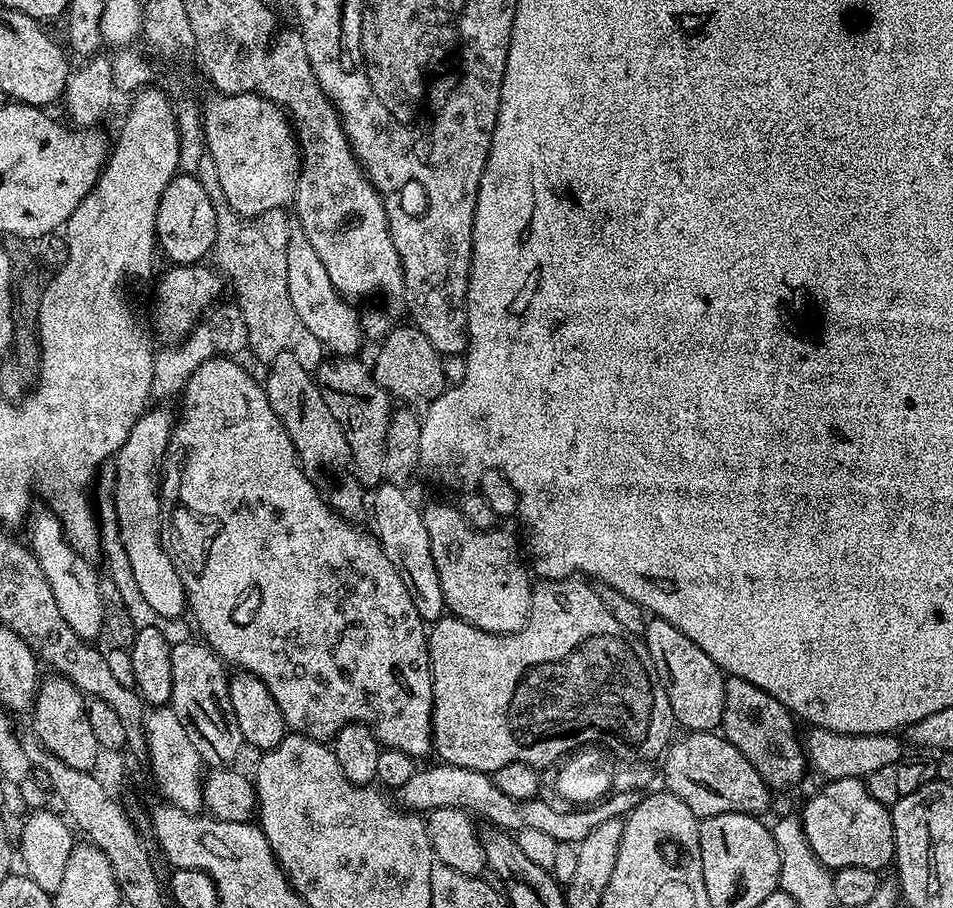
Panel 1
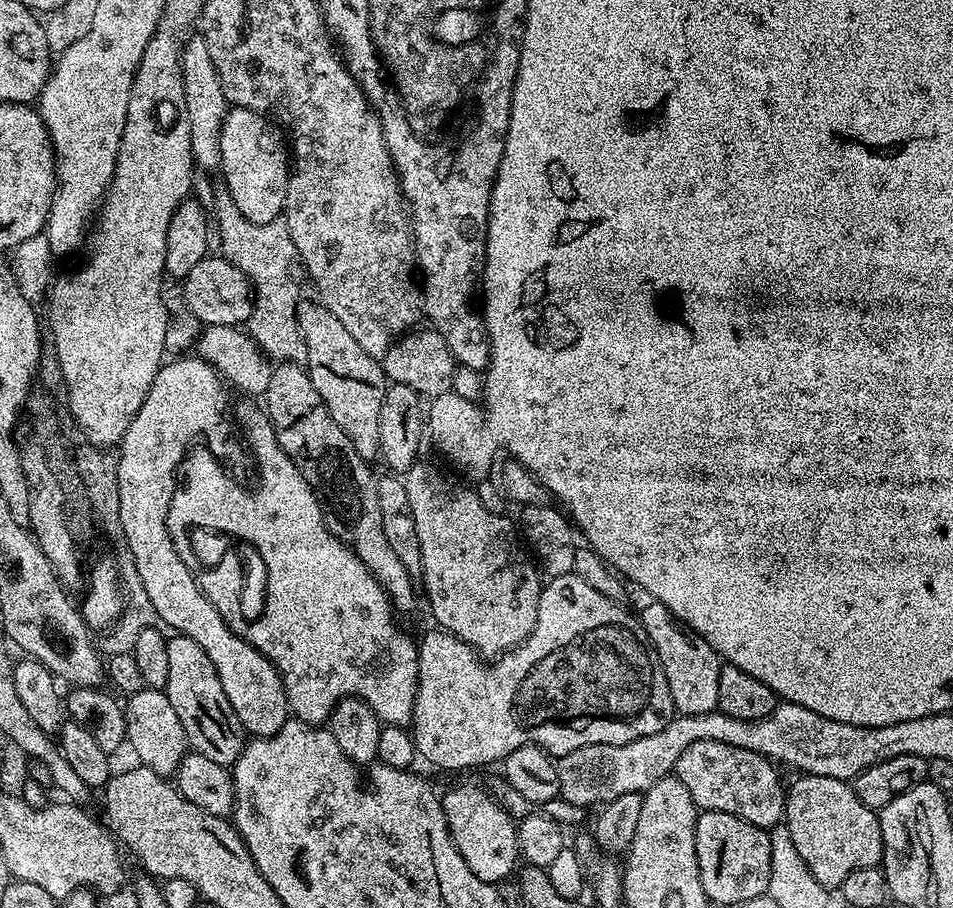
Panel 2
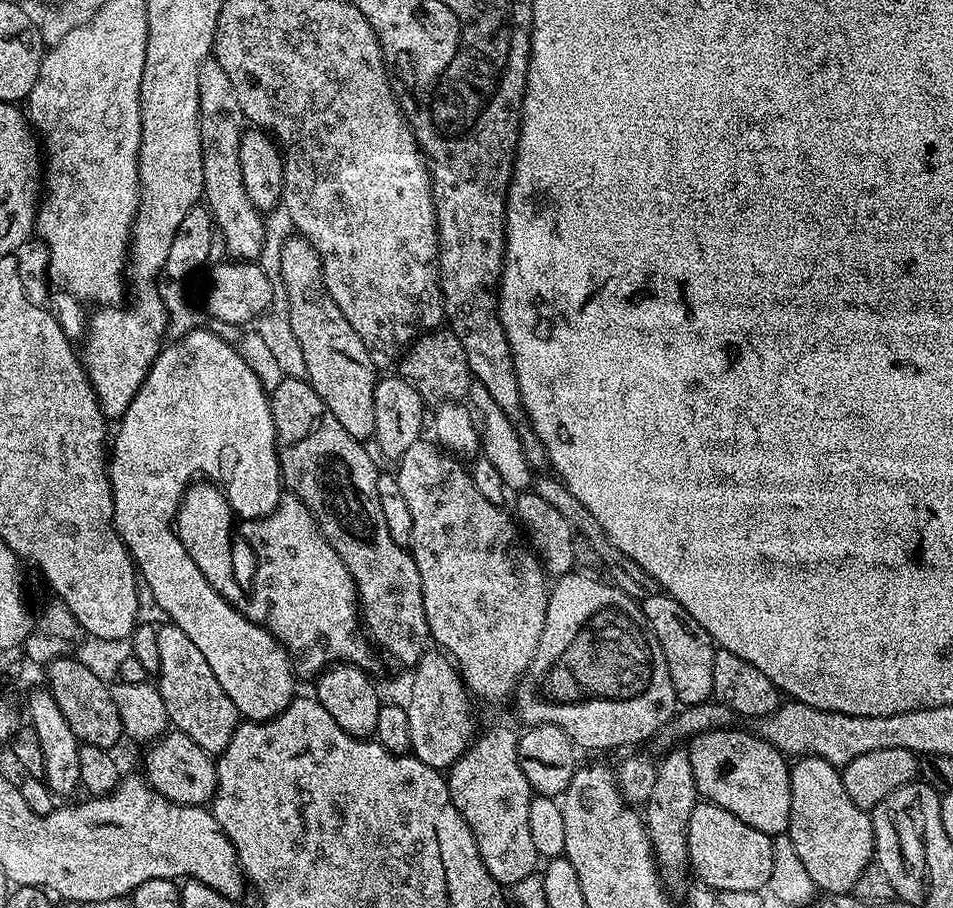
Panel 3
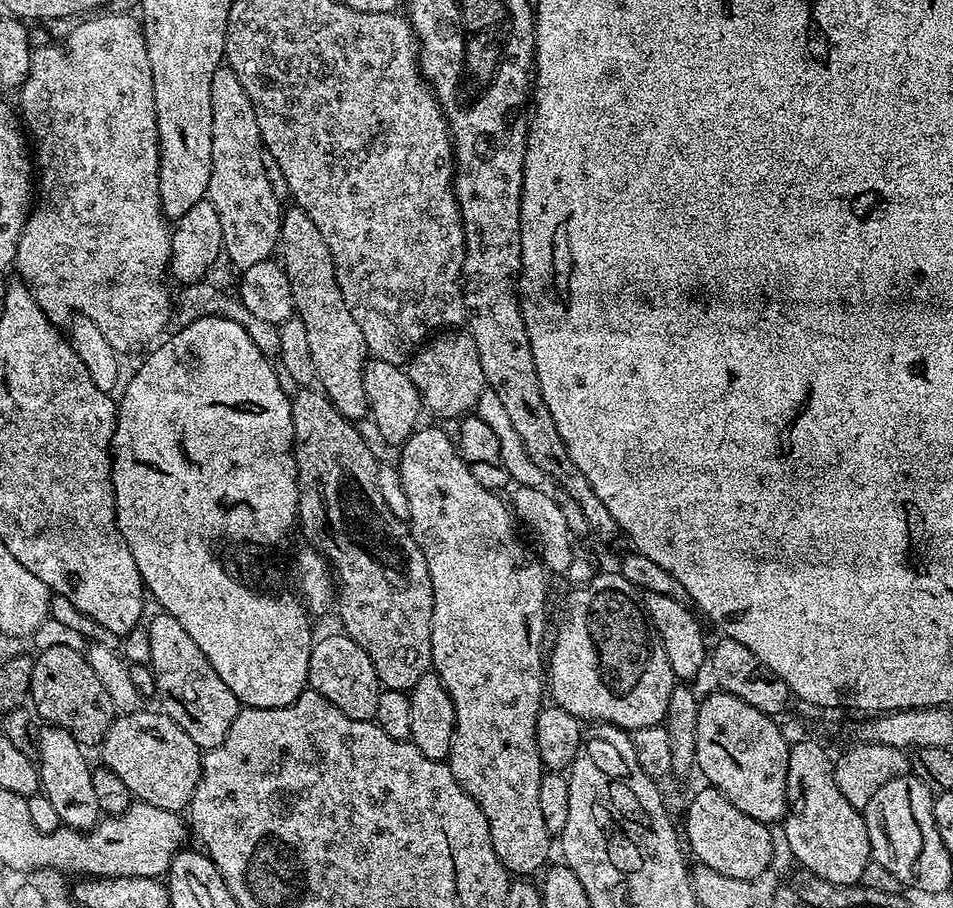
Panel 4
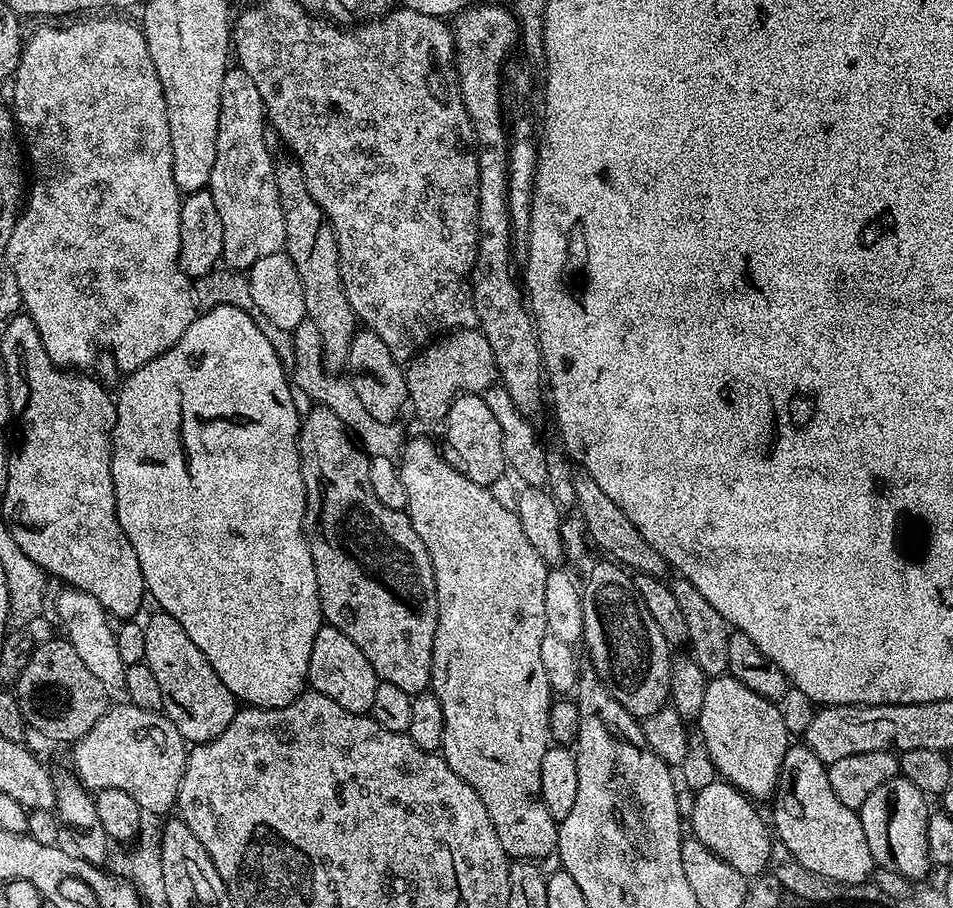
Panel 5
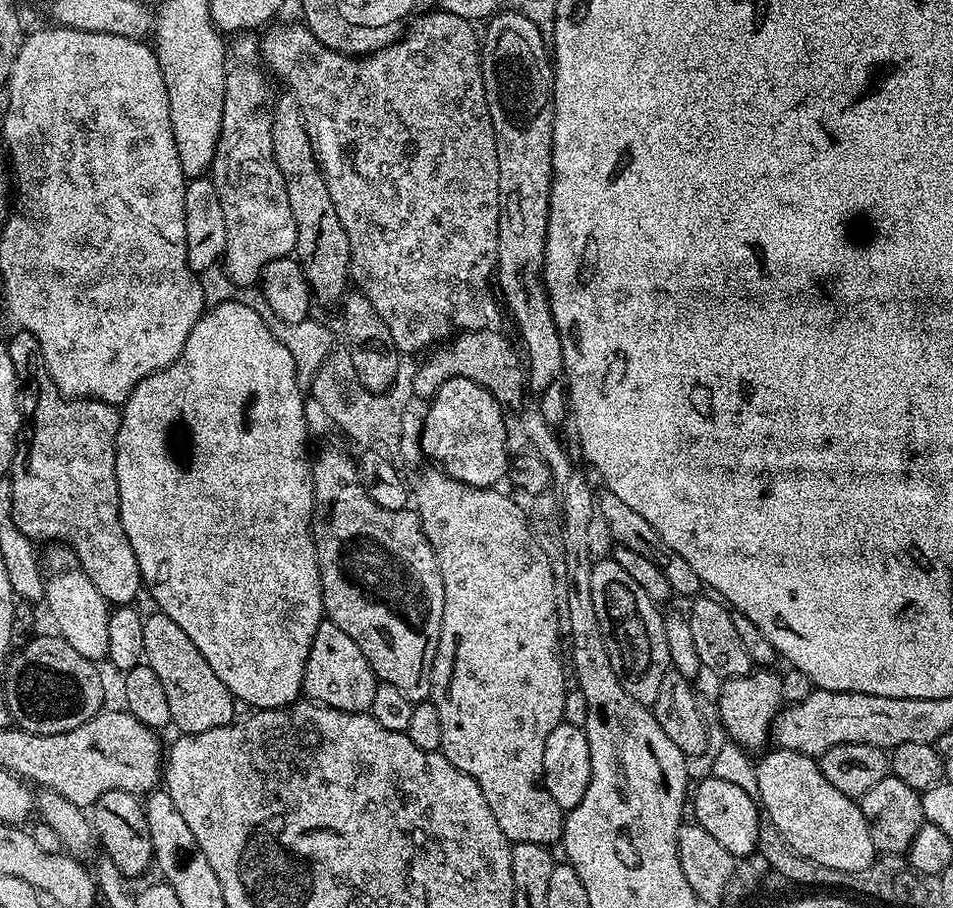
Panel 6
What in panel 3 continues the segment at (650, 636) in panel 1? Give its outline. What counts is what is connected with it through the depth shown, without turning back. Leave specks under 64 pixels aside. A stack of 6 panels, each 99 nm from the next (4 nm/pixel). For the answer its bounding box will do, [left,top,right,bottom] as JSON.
[642,594,716,705]

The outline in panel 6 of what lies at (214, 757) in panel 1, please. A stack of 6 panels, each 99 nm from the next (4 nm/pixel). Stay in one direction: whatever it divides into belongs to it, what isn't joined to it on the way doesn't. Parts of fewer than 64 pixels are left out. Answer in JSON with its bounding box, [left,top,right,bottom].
[142,610,237,733]

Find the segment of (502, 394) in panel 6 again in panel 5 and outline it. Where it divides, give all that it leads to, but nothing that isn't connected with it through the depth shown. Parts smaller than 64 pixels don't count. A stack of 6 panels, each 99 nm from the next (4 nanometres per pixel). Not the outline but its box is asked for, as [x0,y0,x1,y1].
[404,328,497,421]

